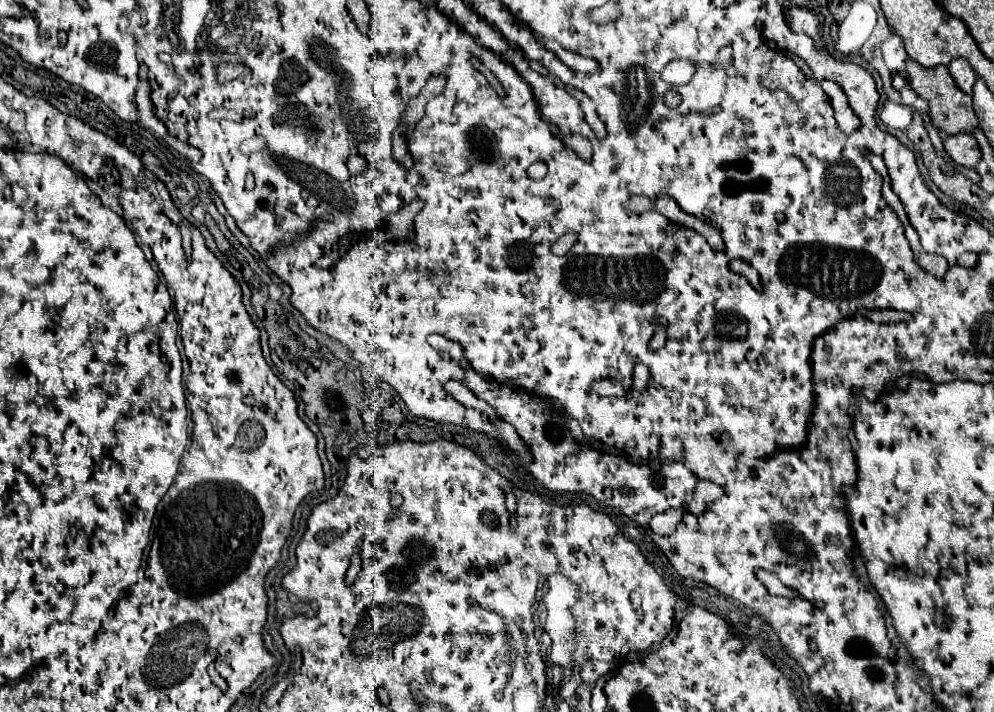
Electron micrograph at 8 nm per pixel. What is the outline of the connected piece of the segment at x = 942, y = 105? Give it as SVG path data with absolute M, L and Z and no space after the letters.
M906 59L906 79L910 87L928 101L928 115L934 123L936 129L954 135L954 133L972 133L974 127L978 127L978 119L974 115L972 107L972 97L960 91L954 83L954 79L948 73L948 67L936 67L936 69L926 69L922 65L916 65L916 61Z

